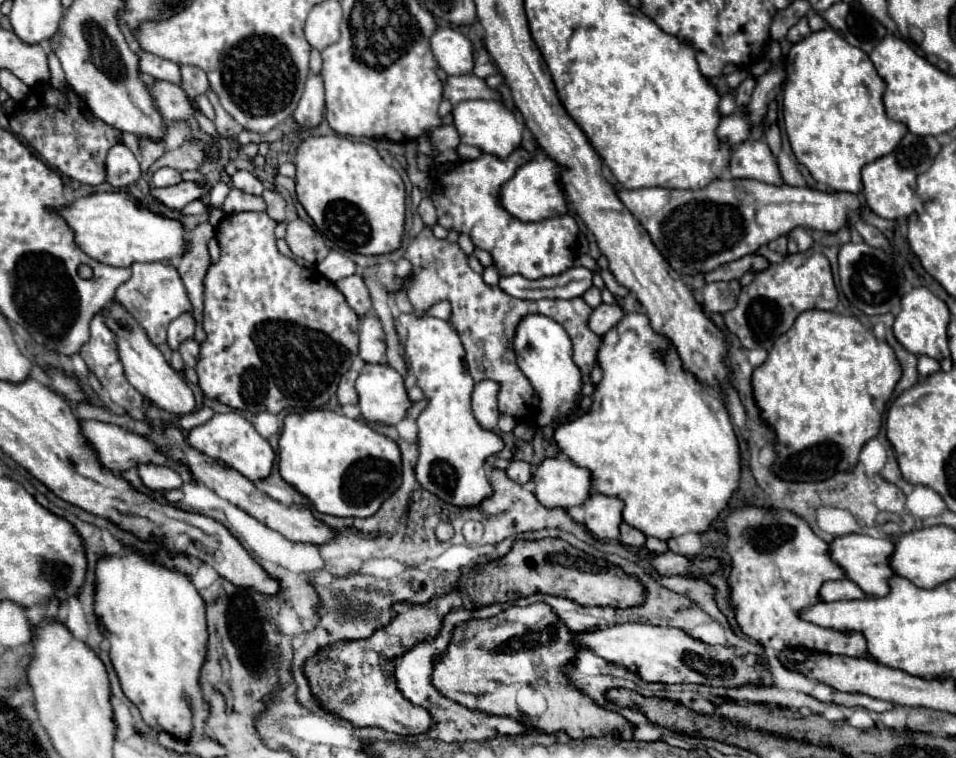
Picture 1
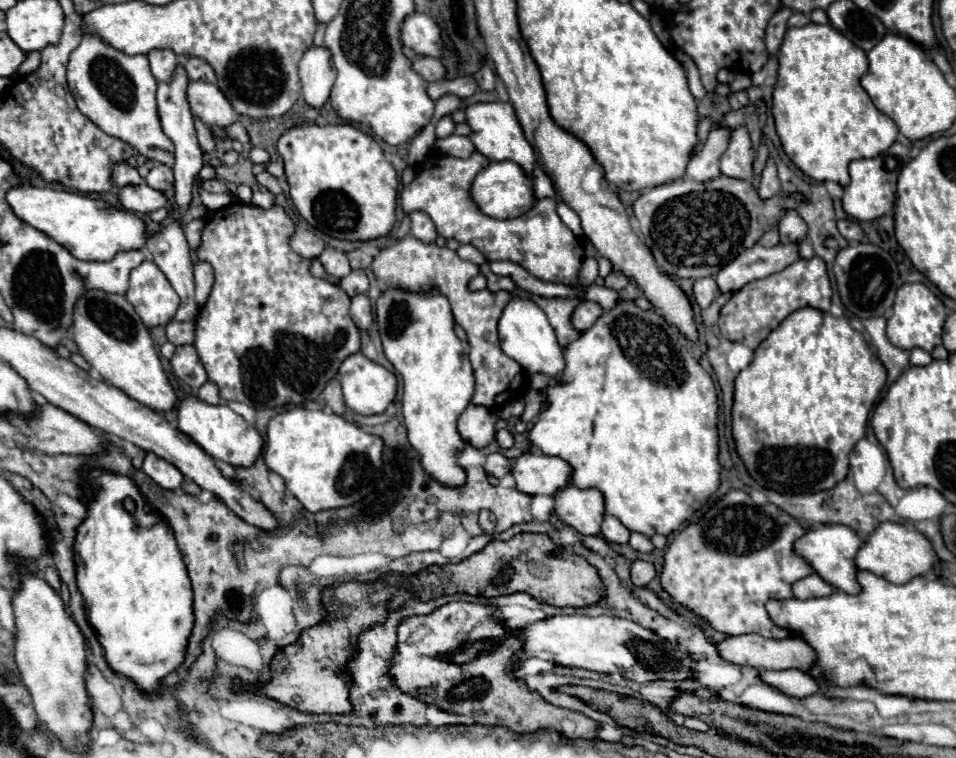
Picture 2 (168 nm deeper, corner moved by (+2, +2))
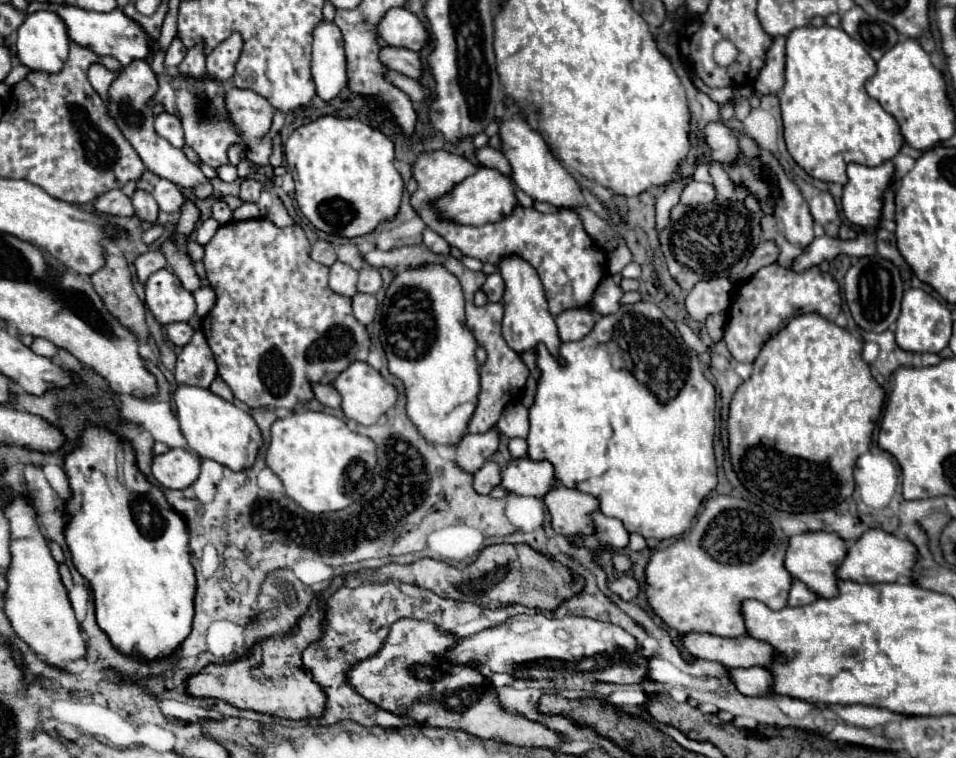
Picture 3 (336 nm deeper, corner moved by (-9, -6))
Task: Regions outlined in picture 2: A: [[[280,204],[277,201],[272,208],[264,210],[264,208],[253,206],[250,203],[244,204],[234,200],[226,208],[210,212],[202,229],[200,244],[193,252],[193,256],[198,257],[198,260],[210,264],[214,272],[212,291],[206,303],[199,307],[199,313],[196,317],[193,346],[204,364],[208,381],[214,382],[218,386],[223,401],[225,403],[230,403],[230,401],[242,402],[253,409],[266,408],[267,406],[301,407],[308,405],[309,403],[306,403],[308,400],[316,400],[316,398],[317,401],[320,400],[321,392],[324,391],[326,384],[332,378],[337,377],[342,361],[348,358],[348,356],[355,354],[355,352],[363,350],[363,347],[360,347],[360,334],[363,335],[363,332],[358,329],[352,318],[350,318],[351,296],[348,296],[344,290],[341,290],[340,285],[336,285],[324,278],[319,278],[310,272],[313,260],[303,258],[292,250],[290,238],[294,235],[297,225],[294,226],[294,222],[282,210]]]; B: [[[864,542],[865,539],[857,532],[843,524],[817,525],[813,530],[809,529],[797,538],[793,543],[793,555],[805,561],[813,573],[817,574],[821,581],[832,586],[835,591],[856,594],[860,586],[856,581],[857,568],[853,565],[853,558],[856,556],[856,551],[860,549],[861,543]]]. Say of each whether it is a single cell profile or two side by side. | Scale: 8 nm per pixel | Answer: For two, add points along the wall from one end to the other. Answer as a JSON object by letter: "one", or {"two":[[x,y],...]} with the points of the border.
{"A":"one","B":"one"}

